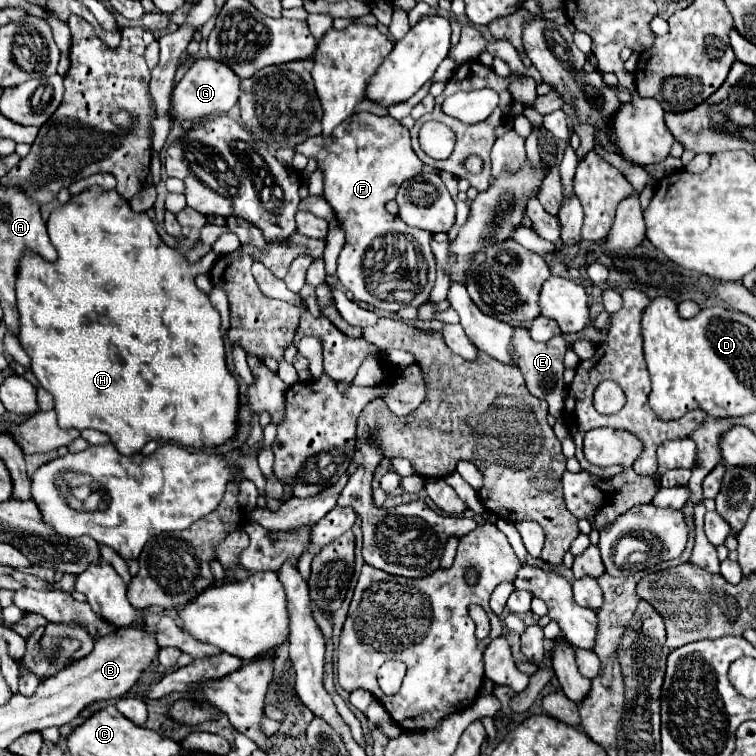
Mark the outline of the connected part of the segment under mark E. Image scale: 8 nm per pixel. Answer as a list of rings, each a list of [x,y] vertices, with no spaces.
[[[515,326],[513,328],[513,338],[511,338],[511,356],[515,364],[519,366],[527,388],[533,396],[547,400],[549,404],[549,414],[559,418],[561,408],[563,408],[563,392],[565,392],[565,382],[563,382],[563,354],[567,350],[569,342],[563,340],[563,336],[553,336],[549,342],[535,342],[529,334],[529,328],[525,326]]]

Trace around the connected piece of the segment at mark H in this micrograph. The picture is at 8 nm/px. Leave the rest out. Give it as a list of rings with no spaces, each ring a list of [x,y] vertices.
[[[93,186],[69,198],[69,202],[57,206],[47,222],[49,238],[57,248],[57,260],[49,262],[41,254],[23,252],[23,258],[17,268],[17,310],[19,310],[19,342],[23,350],[31,358],[31,370],[37,376],[39,384],[51,392],[55,400],[57,422],[61,428],[93,428],[109,434],[111,442],[117,446],[121,454],[139,452],[149,440],[173,440],[181,446],[217,446],[235,436],[235,420],[237,420],[237,380],[229,374],[225,366],[225,350],[223,338],[219,332],[219,312],[211,306],[209,296],[195,286],[195,276],[211,270],[217,260],[215,252],[207,252],[197,264],[191,264],[185,256],[181,256],[175,248],[169,248],[155,230],[153,220],[147,212],[135,212],[129,202],[115,190],[105,190],[101,186]]]

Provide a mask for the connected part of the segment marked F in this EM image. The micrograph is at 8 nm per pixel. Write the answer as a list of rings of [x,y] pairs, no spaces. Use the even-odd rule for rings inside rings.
[[[359,112],[351,118],[343,120],[327,140],[323,136],[311,136],[305,142],[297,144],[295,152],[305,154],[307,158],[313,156],[325,174],[325,190],[327,202],[333,206],[337,220],[345,228],[345,246],[337,260],[337,278],[353,294],[357,302],[373,304],[375,308],[397,312],[403,306],[421,306],[429,300],[429,292],[435,284],[435,258],[431,252],[431,232],[407,226],[397,216],[391,216],[385,210],[385,202],[395,198],[399,186],[415,174],[421,174],[425,164],[411,148],[409,130],[391,116],[375,116],[371,112]]]

